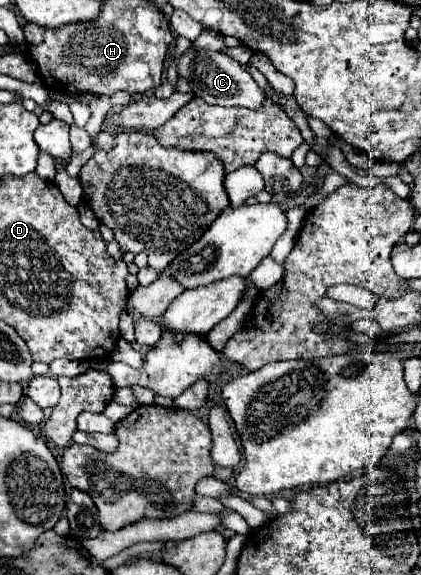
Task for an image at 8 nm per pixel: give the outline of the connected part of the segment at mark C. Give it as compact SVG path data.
M193 46L181 54L177 60L177 74L179 78L185 78L193 90L195 96L203 98L207 104L217 106L245 106L245 108L259 108L265 102L265 94L255 84L249 70L233 60L225 52L215 50L195 50Z

